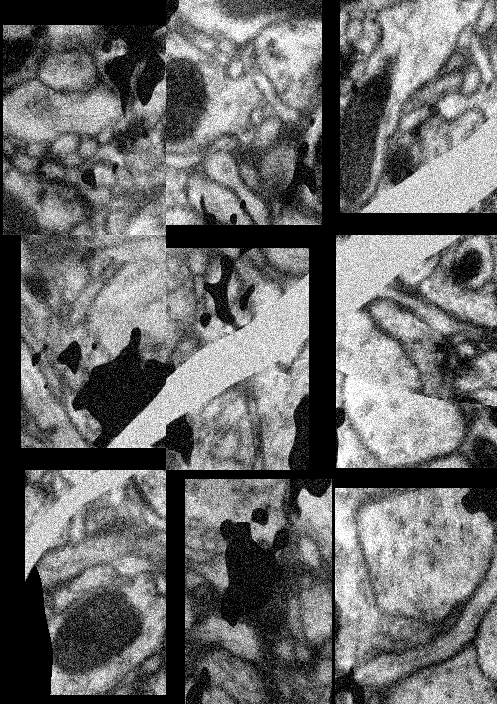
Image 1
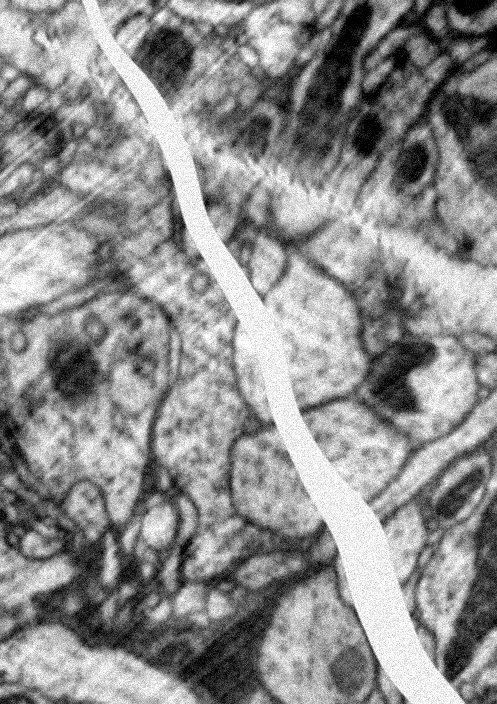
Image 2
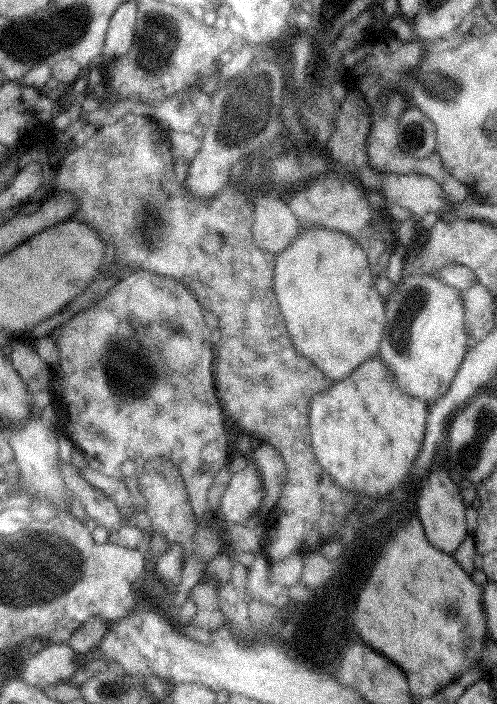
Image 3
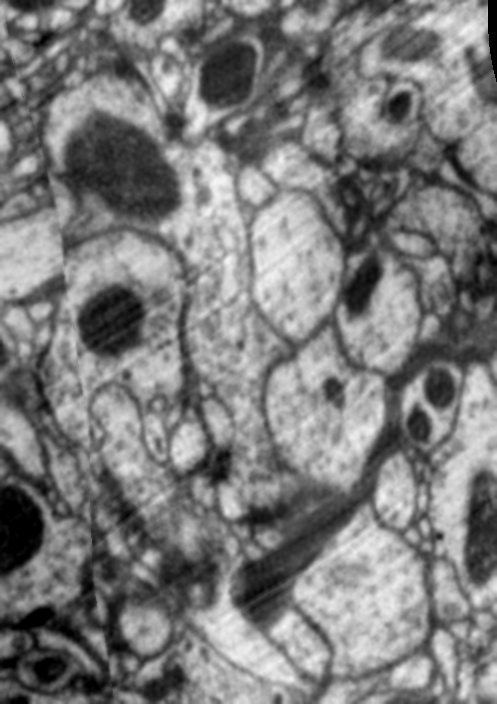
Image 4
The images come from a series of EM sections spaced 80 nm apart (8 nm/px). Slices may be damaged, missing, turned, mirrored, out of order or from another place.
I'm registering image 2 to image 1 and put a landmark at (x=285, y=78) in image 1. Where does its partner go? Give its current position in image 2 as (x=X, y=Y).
(x=274, y=49)

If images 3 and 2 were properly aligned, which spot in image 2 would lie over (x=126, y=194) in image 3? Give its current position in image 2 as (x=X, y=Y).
(x=117, y=215)

